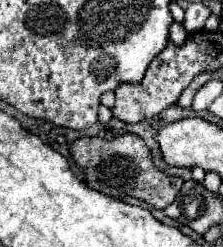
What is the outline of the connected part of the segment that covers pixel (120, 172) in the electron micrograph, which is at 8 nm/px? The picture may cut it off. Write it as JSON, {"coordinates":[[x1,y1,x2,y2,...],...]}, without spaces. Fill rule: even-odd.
{"coordinates":[[122,134,120,138,114,138,110,142,102,138,78,138,70,146,70,154,76,160,78,168,84,170,88,186,114,198,134,196,152,204,154,208,164,210,174,202,178,190,184,184,182,178,166,176,160,170,156,170,156,166,152,164,150,148,136,134],[108,146,110,150,106,150],[106,152,110,152,110,156,106,156]]}

